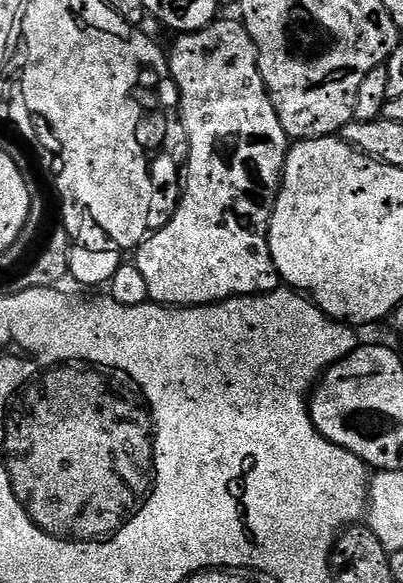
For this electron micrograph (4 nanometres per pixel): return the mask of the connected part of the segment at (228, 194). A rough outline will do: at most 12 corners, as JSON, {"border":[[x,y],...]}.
{"border":[[242,20],[169,49],[189,142],[148,298],[280,288],[289,138]]}

